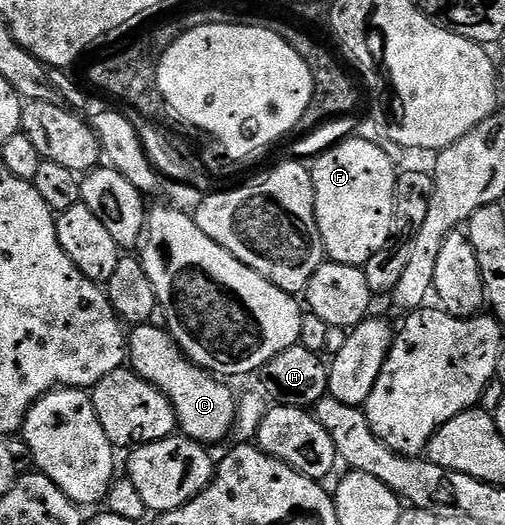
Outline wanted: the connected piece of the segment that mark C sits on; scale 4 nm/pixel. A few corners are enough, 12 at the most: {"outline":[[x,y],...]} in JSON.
{"outline":[[166,328],[129,333],[129,365],[169,399],[182,436],[214,446],[237,393]]}

